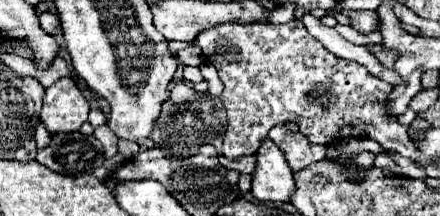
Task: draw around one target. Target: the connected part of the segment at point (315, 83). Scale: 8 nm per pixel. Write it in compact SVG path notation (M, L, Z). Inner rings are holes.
M291 20L287 24L271 24L271 22L245 24L245 26L221 24L221 28L209 28L201 32L195 44L201 46L203 56L217 68L219 78L225 86L221 94L221 102L227 110L227 134L223 140L223 156L227 160L237 160L241 156L257 154L259 146L267 138L267 132L273 126L287 124L287 122L295 122L299 126L299 132L311 144L325 146L339 138L363 136L363 138L377 140L385 150L399 152L409 160L417 156L417 148L413 148L413 142L407 136L407 128L399 124L397 116L393 116L387 110L387 102L393 86L381 78L375 78L365 66L331 54L321 42L309 36L301 20Z

